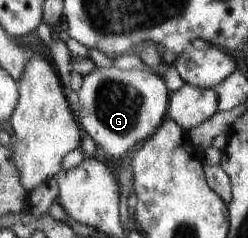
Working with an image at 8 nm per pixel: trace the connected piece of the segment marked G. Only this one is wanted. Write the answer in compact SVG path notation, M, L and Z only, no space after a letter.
M94 68L82 80L79 99L80 121L86 129L86 133L92 137L95 145L100 145L110 157L122 158L128 151L135 150L146 141L162 125L167 117L169 90L160 75L146 68L132 68L121 70L120 68Z

